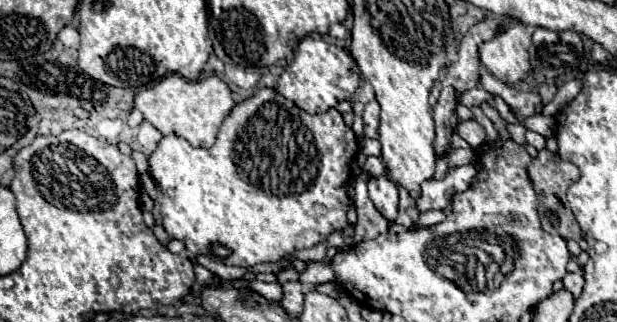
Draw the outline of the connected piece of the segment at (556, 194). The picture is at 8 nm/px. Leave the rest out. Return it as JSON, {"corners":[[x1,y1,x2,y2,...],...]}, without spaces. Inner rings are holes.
{"corners":[[541,150,537,158,531,160,531,166,529,166,529,178,533,182,533,188,537,190,537,196,539,196,539,216,541,216,541,226,543,230,551,232,551,234,559,234,563,236,565,240,573,238,573,240,579,240,581,238,581,228,573,216,573,212,569,210,569,204,567,204,567,198,565,198,565,192,567,188,579,180,579,168,571,162,565,162,561,160,557,154,549,152,549,150]]}

